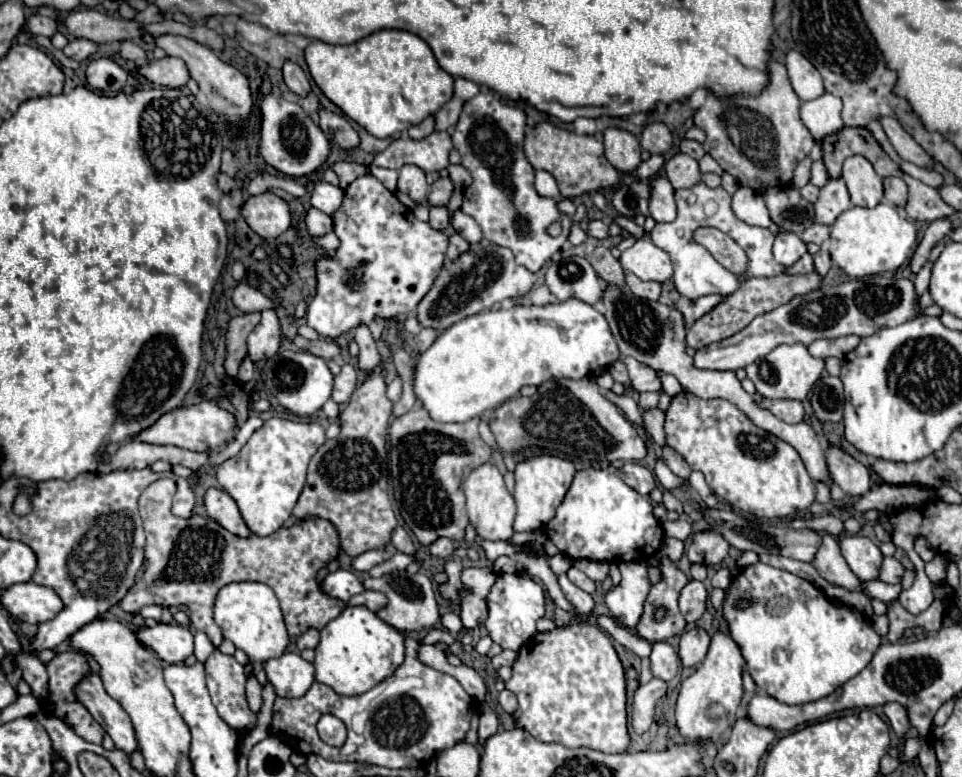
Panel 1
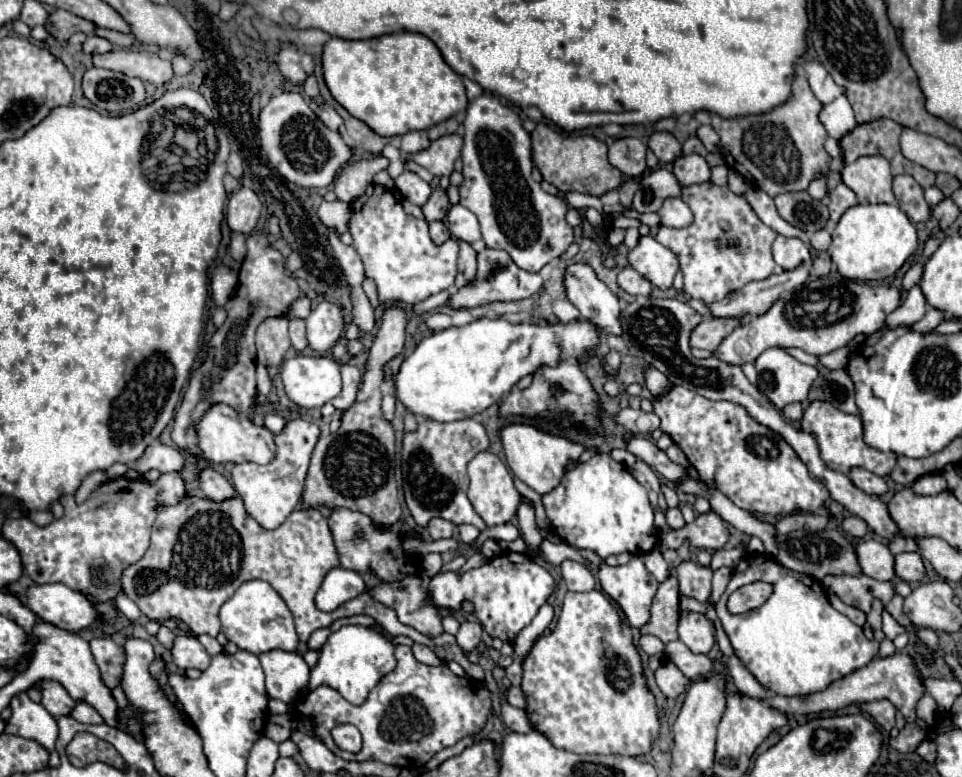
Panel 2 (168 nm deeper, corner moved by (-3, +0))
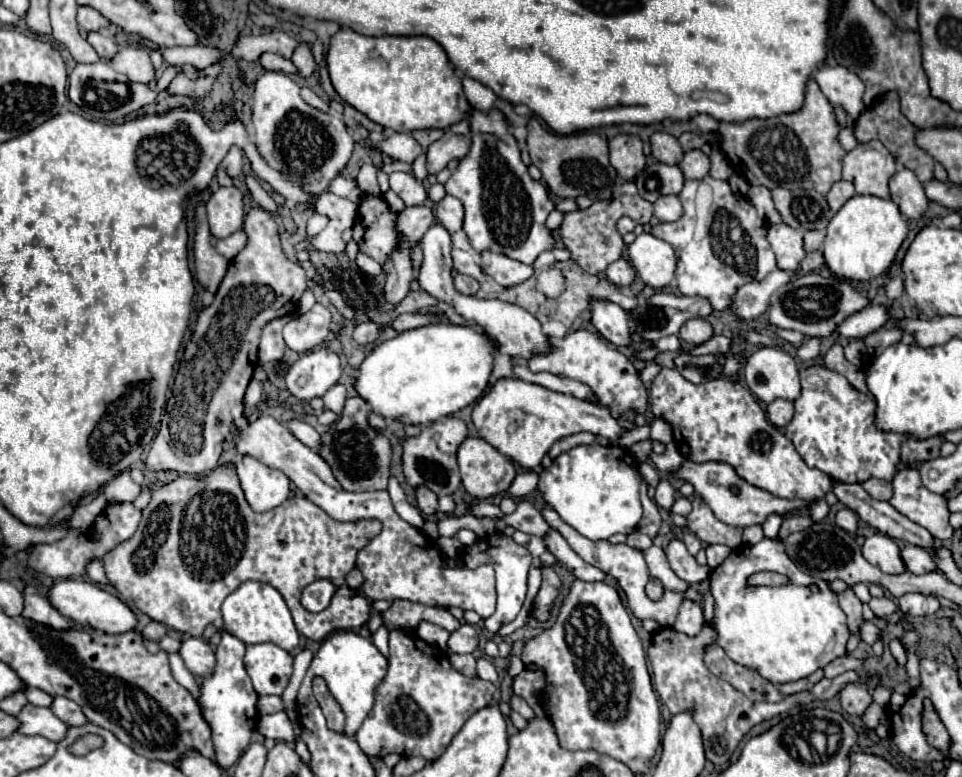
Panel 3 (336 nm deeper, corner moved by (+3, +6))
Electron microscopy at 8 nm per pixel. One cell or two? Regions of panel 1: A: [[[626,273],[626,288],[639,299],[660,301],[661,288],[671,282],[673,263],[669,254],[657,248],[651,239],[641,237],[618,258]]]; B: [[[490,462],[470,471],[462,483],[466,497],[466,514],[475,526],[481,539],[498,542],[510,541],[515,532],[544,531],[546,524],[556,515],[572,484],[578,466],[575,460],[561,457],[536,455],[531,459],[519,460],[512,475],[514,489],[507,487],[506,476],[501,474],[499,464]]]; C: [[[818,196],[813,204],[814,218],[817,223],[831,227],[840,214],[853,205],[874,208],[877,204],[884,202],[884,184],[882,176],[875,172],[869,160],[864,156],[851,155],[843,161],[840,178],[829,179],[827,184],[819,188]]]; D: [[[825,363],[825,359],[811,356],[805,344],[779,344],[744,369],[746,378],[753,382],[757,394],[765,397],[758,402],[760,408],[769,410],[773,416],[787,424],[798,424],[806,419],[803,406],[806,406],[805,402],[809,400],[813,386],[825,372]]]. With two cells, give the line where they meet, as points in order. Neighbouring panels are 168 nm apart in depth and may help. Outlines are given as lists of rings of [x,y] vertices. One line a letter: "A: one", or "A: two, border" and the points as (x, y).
A: two, border (626, 273), (634, 273), (639, 278), (645, 280), (659, 281), (663, 285)
B: two, border (511, 490), (516, 508), (512, 524), (514, 532)
C: two, border (840, 177), (846, 185), (850, 200), (854, 204)
D: two, border (765, 398), (792, 398), (804, 402)

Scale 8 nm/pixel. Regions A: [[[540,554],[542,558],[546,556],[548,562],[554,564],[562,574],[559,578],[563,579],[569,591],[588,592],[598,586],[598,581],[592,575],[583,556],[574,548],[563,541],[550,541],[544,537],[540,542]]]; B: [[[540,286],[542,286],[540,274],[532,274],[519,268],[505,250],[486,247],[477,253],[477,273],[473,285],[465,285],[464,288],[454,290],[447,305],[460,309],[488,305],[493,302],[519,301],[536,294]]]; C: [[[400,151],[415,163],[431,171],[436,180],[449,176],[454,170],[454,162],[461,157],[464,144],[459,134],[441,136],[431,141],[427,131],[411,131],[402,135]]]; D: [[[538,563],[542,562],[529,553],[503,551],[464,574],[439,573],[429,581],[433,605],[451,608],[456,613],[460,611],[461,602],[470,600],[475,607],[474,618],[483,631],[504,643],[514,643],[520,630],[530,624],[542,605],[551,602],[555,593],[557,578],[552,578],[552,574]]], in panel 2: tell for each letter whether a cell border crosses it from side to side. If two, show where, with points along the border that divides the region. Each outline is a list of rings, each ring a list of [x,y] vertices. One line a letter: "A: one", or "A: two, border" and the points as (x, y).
A: two, border (585, 564), (575, 559), (567, 558), (558, 568)
B: one
C: two, border (431, 141), (427, 147), (407, 156)
D: one

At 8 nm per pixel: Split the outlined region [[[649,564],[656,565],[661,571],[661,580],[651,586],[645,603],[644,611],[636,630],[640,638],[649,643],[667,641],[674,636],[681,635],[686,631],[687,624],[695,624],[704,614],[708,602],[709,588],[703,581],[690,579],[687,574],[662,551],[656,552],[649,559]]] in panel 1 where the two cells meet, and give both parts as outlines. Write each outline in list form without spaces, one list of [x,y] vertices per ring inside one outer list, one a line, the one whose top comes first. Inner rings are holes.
[[[658,551],[650,557],[649,564],[659,567],[661,571],[661,580],[654,584],[654,586],[651,586],[646,596],[644,611],[639,624],[636,626],[636,630],[638,635],[641,636],[640,638],[654,644],[667,641],[686,631],[685,627],[688,623],[681,613],[678,600],[680,598],[681,589],[685,588],[687,583],[690,582],[690,578],[680,570],[676,562],[673,562],[673,560],[662,551]]]
[[[690,579],[685,588],[681,589],[678,604],[687,623],[695,624],[706,614],[708,593],[709,588],[704,582],[694,579]]]

